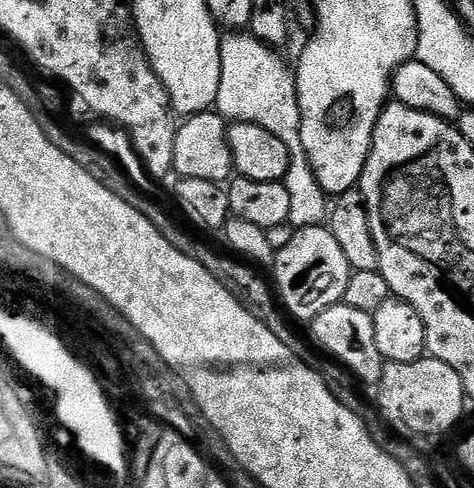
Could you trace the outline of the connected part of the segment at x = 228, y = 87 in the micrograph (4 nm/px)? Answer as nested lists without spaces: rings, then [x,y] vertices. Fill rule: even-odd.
[[[226,34],[222,36],[220,46],[220,90],[216,111],[223,120],[239,124],[255,124],[264,126],[268,134],[276,134],[280,142],[290,151],[291,161],[306,160],[306,151],[300,138],[300,102],[298,101],[298,81],[295,73],[286,69],[286,64],[277,56],[271,45],[260,42],[249,34]]]

